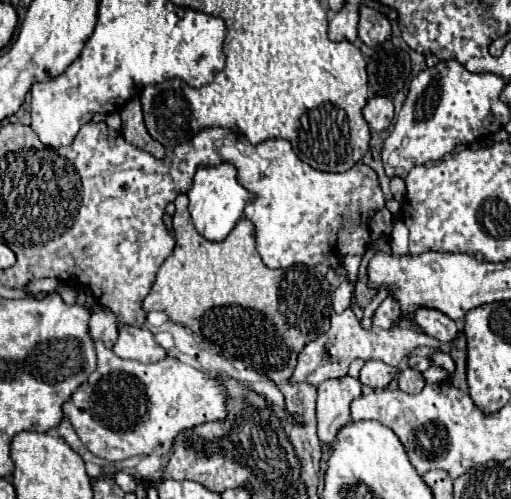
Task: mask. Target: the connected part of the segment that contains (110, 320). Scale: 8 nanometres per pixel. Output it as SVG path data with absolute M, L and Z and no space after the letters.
M97 307L89 321L89 335L97 341L103 341L107 347L115 345L117 339L117 317L105 307Z

